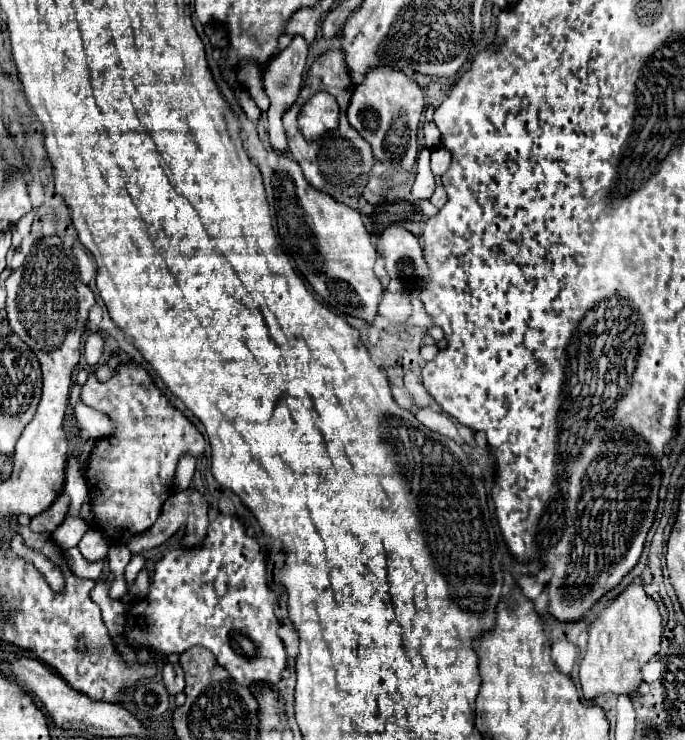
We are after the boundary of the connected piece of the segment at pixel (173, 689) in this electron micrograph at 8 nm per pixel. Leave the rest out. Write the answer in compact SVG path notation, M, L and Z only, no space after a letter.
M166 663L162 669L162 677L164 677L164 685L168 689L170 699L174 699L180 691L184 691L184 673L182 673L180 665Z

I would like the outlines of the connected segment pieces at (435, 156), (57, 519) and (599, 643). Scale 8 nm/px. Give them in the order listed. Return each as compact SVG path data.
M444 145L432 149L432 173L436 177L442 177L446 173L446 169L450 167L450 159L452 159L452 155L444 149Z
M60 495L46 511L34 515L30 519L30 529L36 533L52 533L68 513L68 497Z
M636 579L618 597L610 599L596 621L590 625L588 643L580 655L580 685L584 699L594 699L602 693L632 693L642 683L642 667L660 651L662 619L658 605L646 595L644 585Z

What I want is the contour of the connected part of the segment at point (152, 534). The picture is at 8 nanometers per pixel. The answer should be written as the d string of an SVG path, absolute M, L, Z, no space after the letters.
M190 487L190 489L184 489L184 491L176 491L166 503L164 503L164 507L162 507L162 513L160 513L160 517L158 517L158 521L154 523L154 527L150 527L150 531L144 531L142 535L136 535L134 539L130 539L128 541L128 549L132 551L132 553L140 553L140 551L144 551L144 549L152 549L152 547L156 547L156 545L160 545L160 543L164 543L168 537L172 537L182 525L186 525L186 537L184 537L184 541L182 541L182 545L196 545L196 543L200 543L202 539L204 539L204 535L206 535L206 529L208 529L208 503L206 503L206 499L202 497L202 493L200 491L196 491L194 487Z

